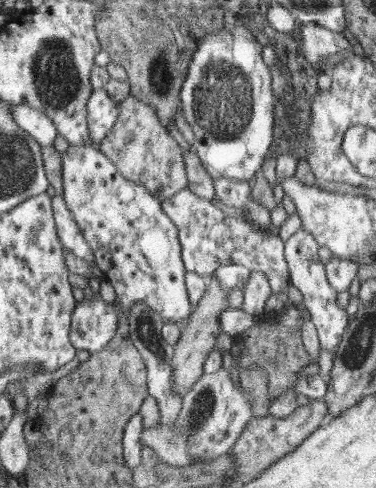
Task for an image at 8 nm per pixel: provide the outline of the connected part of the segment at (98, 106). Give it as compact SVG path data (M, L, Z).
M106 87L94 88L89 99L88 110L92 141L100 145L122 116L121 102L113 100Z

